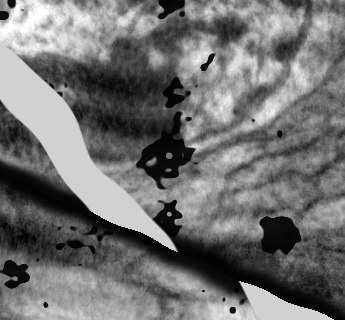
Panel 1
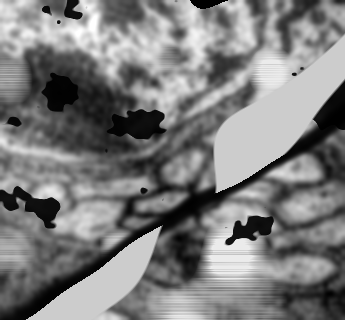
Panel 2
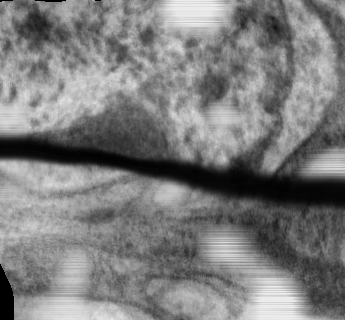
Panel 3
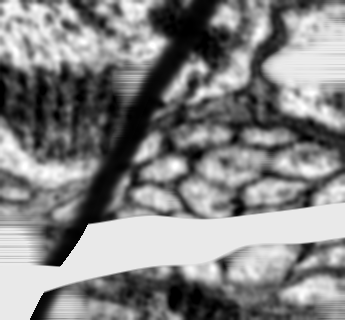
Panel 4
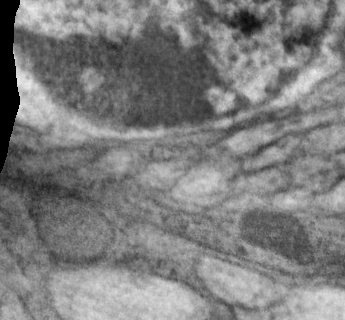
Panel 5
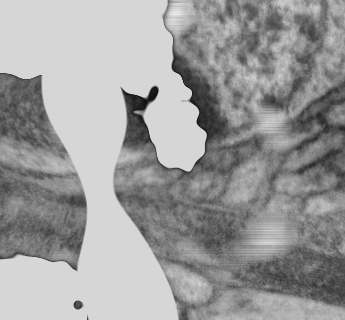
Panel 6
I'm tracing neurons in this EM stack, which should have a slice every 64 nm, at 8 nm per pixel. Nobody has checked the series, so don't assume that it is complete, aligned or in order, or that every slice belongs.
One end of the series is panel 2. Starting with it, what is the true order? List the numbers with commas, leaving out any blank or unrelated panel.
2, 4, 5, 1, 3, 6

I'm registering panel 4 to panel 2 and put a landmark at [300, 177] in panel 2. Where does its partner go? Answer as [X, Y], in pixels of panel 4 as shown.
[301, 176]

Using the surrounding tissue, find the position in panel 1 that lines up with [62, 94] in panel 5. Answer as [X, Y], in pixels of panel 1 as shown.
[8, 142]

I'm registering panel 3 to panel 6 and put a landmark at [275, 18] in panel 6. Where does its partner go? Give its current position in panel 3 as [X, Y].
[240, 60]

